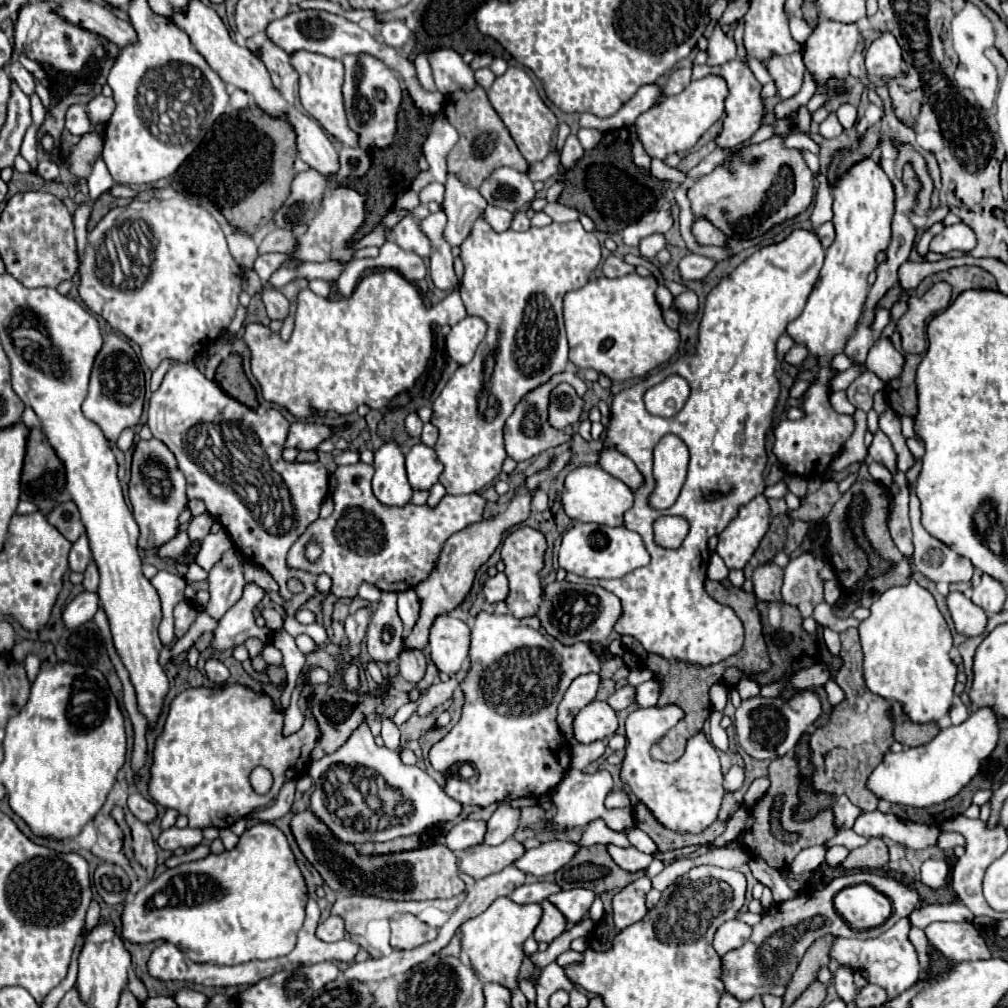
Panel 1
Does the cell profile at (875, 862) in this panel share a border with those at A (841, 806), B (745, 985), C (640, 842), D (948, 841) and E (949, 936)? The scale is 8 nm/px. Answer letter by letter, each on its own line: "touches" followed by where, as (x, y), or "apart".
A: apart
B: touches (864, 869)
C: apart
D: apart
E: apart

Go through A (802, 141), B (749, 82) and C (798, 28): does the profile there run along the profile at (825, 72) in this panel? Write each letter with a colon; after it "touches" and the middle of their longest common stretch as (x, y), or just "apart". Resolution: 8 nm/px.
A: apart
B: apart
C: touches (808, 37)

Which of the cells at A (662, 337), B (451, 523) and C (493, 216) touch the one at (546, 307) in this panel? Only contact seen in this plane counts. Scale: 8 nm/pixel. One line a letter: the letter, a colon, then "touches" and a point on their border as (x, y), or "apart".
A: touches (563, 317)
B: touches (461, 494)
C: touches (492, 228)

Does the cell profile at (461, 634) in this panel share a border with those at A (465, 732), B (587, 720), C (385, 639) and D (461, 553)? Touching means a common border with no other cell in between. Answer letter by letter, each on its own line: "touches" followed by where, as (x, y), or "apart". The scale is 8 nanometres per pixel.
A: touches (468, 643)
B: apart
C: apart
D: touches (432, 624)

